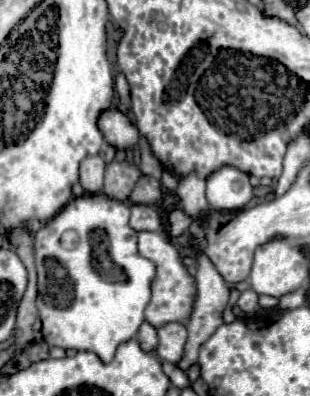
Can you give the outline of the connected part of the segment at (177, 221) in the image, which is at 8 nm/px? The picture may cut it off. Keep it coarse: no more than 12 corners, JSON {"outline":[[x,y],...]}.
{"outline":[[184,209],[168,215],[170,235],[180,237],[194,223]]}

